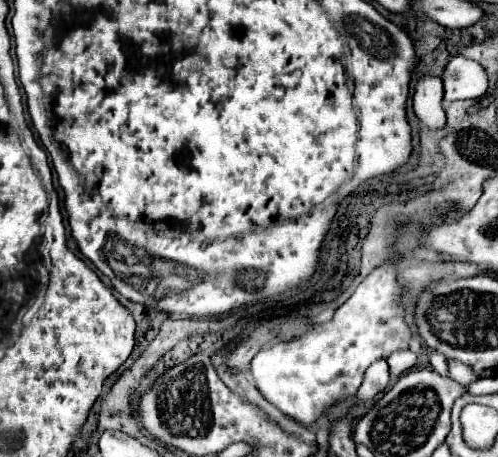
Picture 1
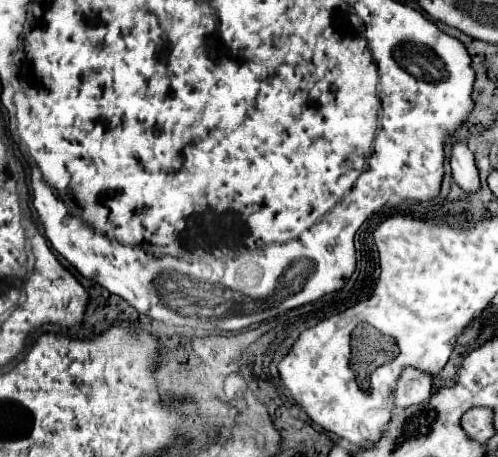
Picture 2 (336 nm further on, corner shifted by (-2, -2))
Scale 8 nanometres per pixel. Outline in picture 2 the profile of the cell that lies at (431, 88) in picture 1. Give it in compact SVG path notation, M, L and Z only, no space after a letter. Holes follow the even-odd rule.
M455 144L453 146L451 168L453 168L453 180L463 192L473 194L473 192L477 192L481 188L481 184L479 184L479 170L475 166L473 154L467 148L467 144Z

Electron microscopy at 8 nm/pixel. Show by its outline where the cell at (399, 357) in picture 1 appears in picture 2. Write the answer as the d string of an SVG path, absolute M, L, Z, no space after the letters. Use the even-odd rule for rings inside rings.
M406 368L397 381L397 390L395 390L397 406L407 408L425 402L425 398L433 394L432 378L427 372Z

